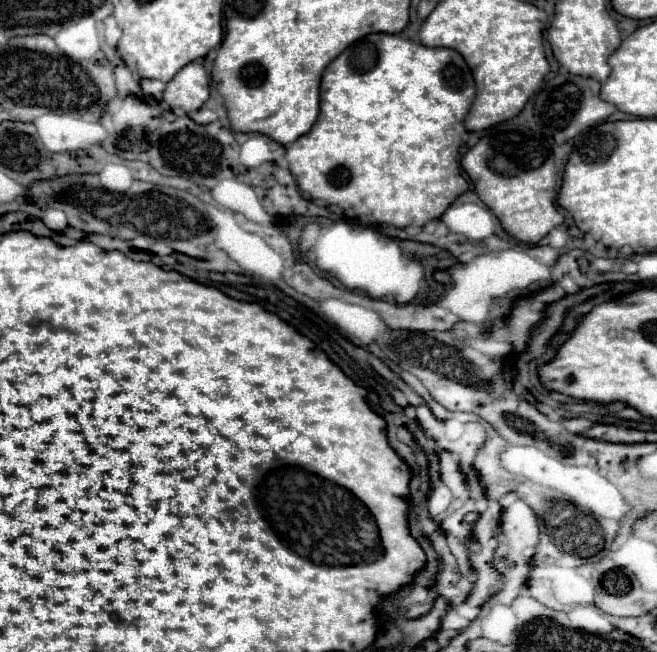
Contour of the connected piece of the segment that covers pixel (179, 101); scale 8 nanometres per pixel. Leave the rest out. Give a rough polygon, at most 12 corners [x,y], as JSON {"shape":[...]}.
{"shape":[[200,62],[186,64],[164,90],[170,108],[186,114],[208,100]]}

